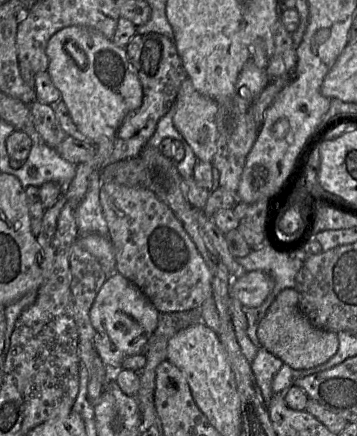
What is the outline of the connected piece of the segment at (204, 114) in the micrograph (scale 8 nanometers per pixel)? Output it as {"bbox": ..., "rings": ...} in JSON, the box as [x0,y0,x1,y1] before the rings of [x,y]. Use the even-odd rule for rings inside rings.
{"bbox":[173,77,218,162],"rings":[[[187,77],[175,100],[173,124],[198,160],[212,162],[218,137],[215,100],[199,93]]]}

